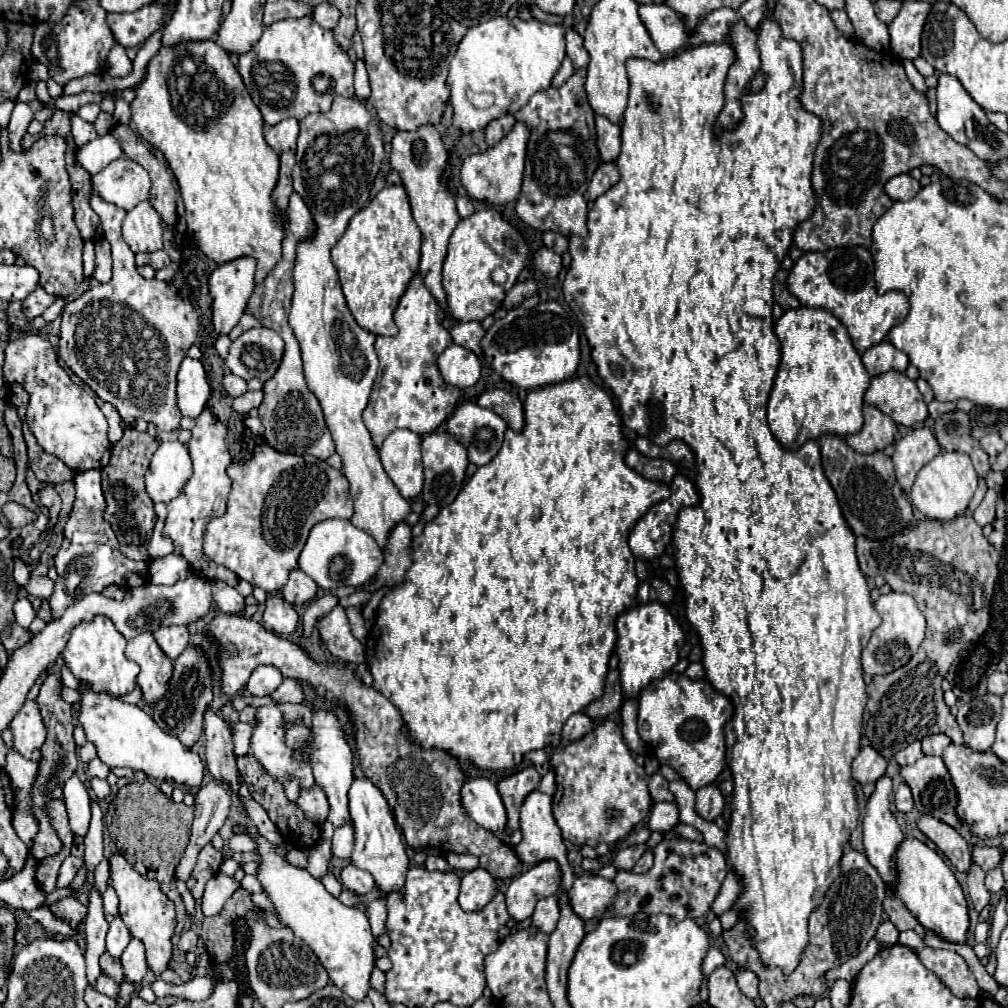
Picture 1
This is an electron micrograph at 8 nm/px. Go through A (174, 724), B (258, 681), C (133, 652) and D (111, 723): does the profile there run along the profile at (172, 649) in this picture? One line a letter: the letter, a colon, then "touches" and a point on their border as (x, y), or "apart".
A: touches (180, 653)
B: apart
C: touches (161, 649)
D: apart

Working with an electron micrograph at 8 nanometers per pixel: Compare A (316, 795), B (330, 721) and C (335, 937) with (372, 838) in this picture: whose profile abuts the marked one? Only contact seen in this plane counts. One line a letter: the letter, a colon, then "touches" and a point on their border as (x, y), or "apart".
A: apart
B: touches (347, 799)
C: apart

